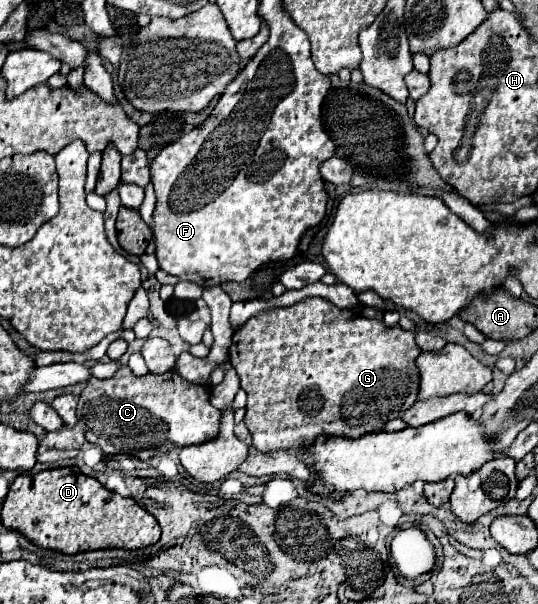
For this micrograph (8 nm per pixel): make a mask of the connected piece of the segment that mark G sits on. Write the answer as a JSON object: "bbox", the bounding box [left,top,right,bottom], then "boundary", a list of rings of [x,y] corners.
{"bbox":[230,296,422,452],"boundary":[[[318,296],[306,298],[306,300],[296,302],[294,306],[288,306],[288,308],[278,308],[278,310],[274,308],[274,310],[268,310],[268,312],[260,312],[258,316],[250,318],[242,328],[238,328],[234,332],[232,346],[230,346],[230,362],[232,362],[232,366],[236,368],[236,372],[240,376],[240,386],[248,394],[244,424],[250,430],[254,448],[258,448],[262,452],[278,452],[278,450],[284,450],[284,452],[306,452],[306,448],[312,446],[314,440],[318,436],[322,436],[322,434],[324,436],[342,436],[342,438],[360,438],[364,434],[380,430],[384,422],[398,418],[406,408],[410,408],[416,402],[418,370],[414,366],[414,360],[416,360],[416,356],[420,352],[422,350],[414,342],[414,332],[406,332],[400,326],[388,328],[384,322],[368,320],[368,318],[364,318],[358,312],[340,310],[330,300],[324,300],[324,298],[318,298]]]}

